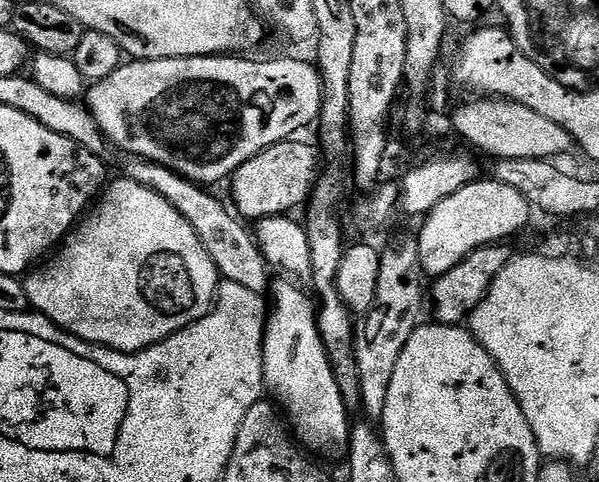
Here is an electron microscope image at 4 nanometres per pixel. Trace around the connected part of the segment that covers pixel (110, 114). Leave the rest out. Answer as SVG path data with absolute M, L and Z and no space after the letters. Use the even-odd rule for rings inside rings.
M218 54L216 56L184 56L183 58L171 58L170 60L133 60L132 62L122 63L119 70L115 70L115 74L111 74L111 78L106 80L98 80L88 89L87 92L87 108L93 115L93 121L103 130L103 134L115 147L118 153L127 156L138 156L141 160L150 160L159 166L167 166L167 170L175 170L180 176L186 176L189 180L193 180L196 184L202 186L214 186L220 180L228 181L233 173L239 170L244 163L247 163L253 156L259 155L261 151L267 150L268 147L275 146L276 143L281 143L284 140L296 137L297 132L304 130L308 124L316 125L321 115L321 102L323 99L323 89L321 87L321 73L312 63L309 64L305 60L244 60L244 55L241 54Z

